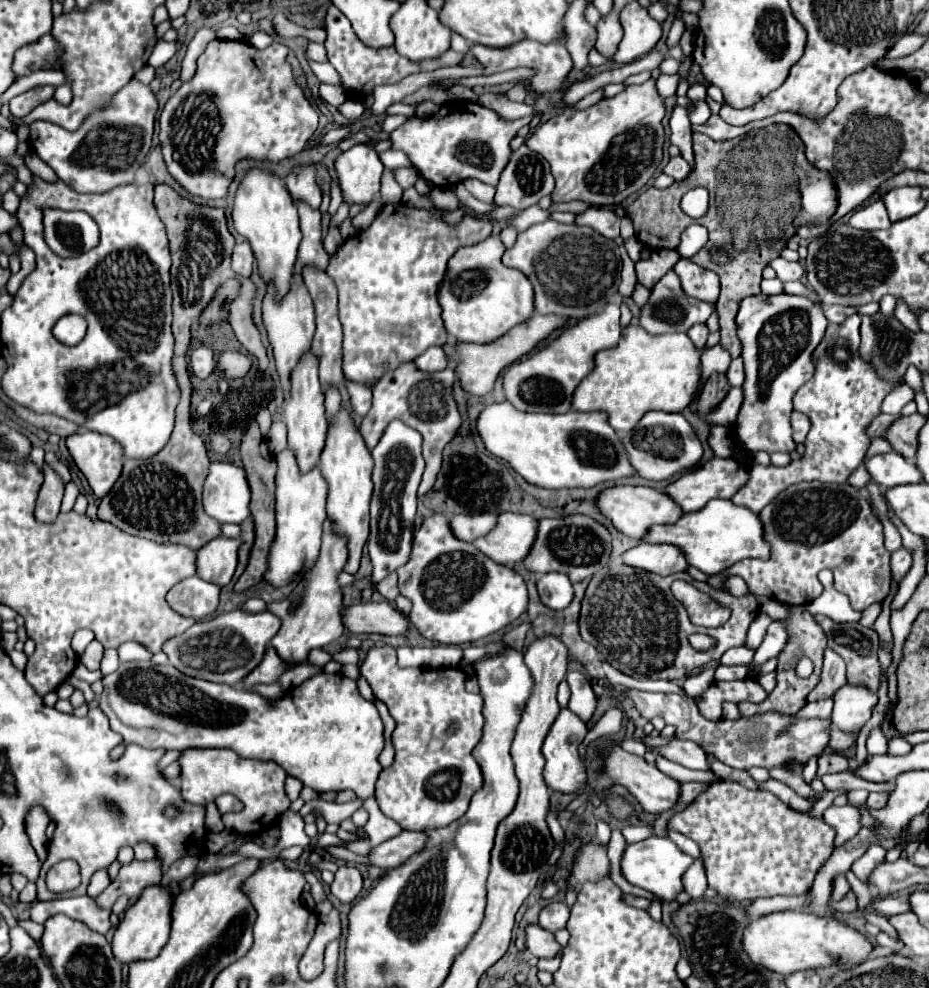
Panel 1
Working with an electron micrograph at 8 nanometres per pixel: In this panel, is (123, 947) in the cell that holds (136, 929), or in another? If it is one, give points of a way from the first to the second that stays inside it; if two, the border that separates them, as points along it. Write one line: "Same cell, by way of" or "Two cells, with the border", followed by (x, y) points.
Same cell, by way of (126, 936)

